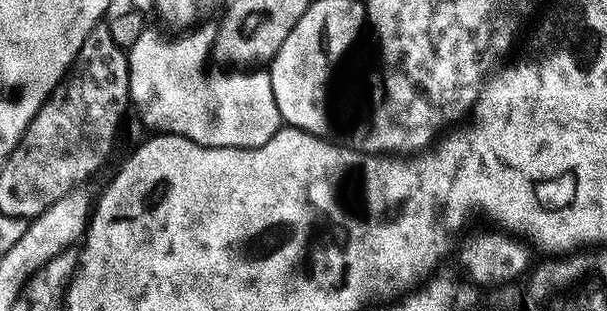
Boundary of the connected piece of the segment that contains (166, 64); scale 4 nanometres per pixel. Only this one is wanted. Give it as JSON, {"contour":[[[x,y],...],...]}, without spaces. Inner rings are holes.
{"contour":[[[145,29],[139,34],[137,41],[131,44],[127,56],[127,76],[129,77],[127,90],[129,92],[130,102],[135,102],[135,107],[139,110],[140,121],[148,127],[148,132],[162,133],[164,135],[184,135],[186,139],[193,141],[198,147],[260,147],[261,145],[265,145],[271,137],[279,132],[280,127],[284,126],[281,113],[277,109],[277,101],[273,97],[273,85],[271,84],[270,74],[268,74],[266,70],[257,69],[252,73],[235,73],[239,75],[223,75],[220,79],[210,79],[210,77],[203,72],[203,62],[206,61],[207,55],[209,59],[209,52],[213,47],[213,35],[210,30],[208,32],[199,30],[203,29],[197,29],[192,33],[184,34],[187,36],[185,36],[180,43],[162,43],[162,41],[151,32],[151,29]]]}

